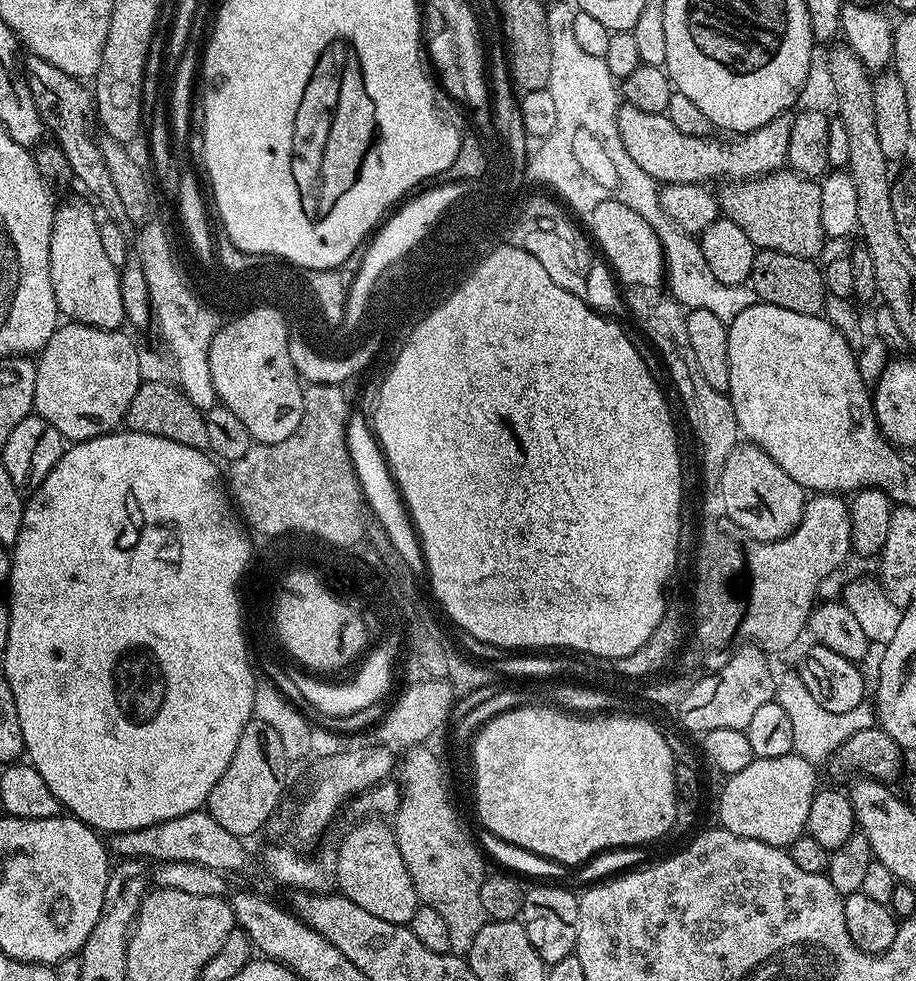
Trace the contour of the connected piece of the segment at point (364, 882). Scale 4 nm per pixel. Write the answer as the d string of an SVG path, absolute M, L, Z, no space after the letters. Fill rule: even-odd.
M366 818L358 823L347 832L338 848L336 862L332 865L335 887L341 896L356 902L367 913L383 921L411 925L422 901L406 870L395 829L380 818Z

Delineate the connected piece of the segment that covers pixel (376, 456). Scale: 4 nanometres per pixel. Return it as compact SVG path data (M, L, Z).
M349 415L347 424L347 449L350 450L351 461L354 462L355 473L358 474L360 488L371 506L372 513L381 526L391 545L398 551L399 557L406 562L406 566L417 576L423 575L426 570L423 548L416 534L415 524L408 515L407 505L396 485L395 477L384 457L383 449L375 437L369 424L367 415Z

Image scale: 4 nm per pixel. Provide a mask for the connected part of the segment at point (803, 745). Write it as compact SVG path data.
M797 671L786 673L782 678L779 677L776 683L774 699L782 706L786 714L790 717L790 723L793 727L793 753L802 758L806 758L814 765L821 765L829 761L836 752L838 746L846 742L851 735L861 730L875 727L876 714L875 705L868 700L854 706L854 710L842 712L832 712L826 710L817 699L806 689L806 684L802 682Z

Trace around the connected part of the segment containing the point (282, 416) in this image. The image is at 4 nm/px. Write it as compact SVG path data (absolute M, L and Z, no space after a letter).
M256 311L216 334L208 350L208 362L217 401L234 410L234 415L242 421L242 426L250 430L255 443L282 442L282 438L290 438L290 434L298 430L304 409L302 377L295 368L293 345L284 348L284 324L280 324L280 316L276 316L275 312Z

